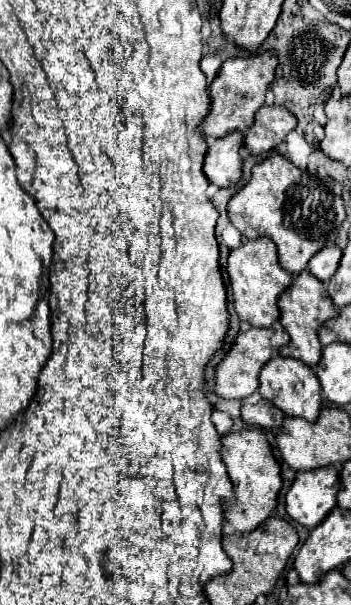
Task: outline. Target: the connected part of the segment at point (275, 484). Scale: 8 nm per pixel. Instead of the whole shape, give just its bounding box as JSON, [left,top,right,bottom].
[221,429,281,533]

